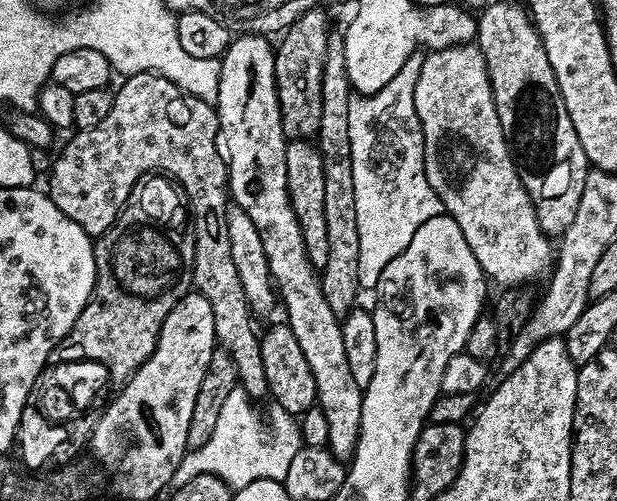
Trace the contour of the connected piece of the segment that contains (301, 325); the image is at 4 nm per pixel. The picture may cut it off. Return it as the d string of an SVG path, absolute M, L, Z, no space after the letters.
M243 33L232 38L231 44L221 56L221 85L217 110L219 129L225 136L227 186L234 206L245 209L245 213L249 213L249 221L253 221L253 225L257 225L261 233L261 245L265 245L265 257L269 261L271 278L277 288L281 307L287 310L285 322L293 329L293 337L297 337L301 345L301 353L305 353L305 361L309 361L313 381L317 381L317 405L325 413L325 421L329 424L327 447L338 459L347 461L355 454L361 433L364 388L357 385L356 378L349 369L341 319L334 315L325 299L320 283L320 272L311 264L307 252L303 224L299 223L297 213L291 204L285 165L285 149L289 140L281 125L281 105L277 97L275 80L275 47L269 40L270 38L254 33Z

